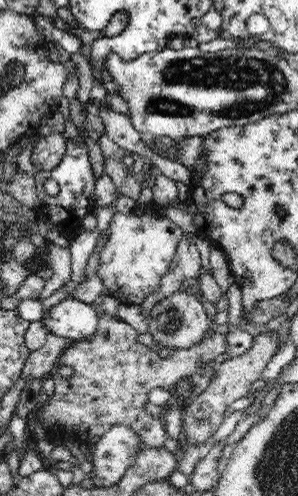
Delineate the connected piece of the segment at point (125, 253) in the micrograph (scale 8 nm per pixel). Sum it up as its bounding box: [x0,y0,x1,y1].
[97,211,183,303]

